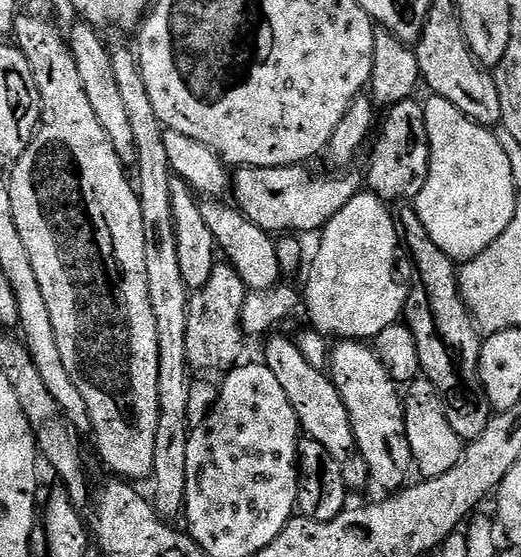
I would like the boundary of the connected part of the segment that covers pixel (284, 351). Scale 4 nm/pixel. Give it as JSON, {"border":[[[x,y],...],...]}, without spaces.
{"border":[[[287,337],[266,338],[267,346],[263,349],[262,364],[267,365],[269,371],[281,383],[289,403],[293,403],[293,411],[299,420],[299,428],[310,440],[324,444],[329,450],[329,455],[337,459],[337,463],[343,472],[343,478],[348,490],[363,489],[369,485],[367,464],[359,454],[353,435],[353,423],[349,419],[349,411],[337,391],[337,387],[331,382],[330,376],[324,370],[313,367],[309,359],[299,350],[298,344]]]}

